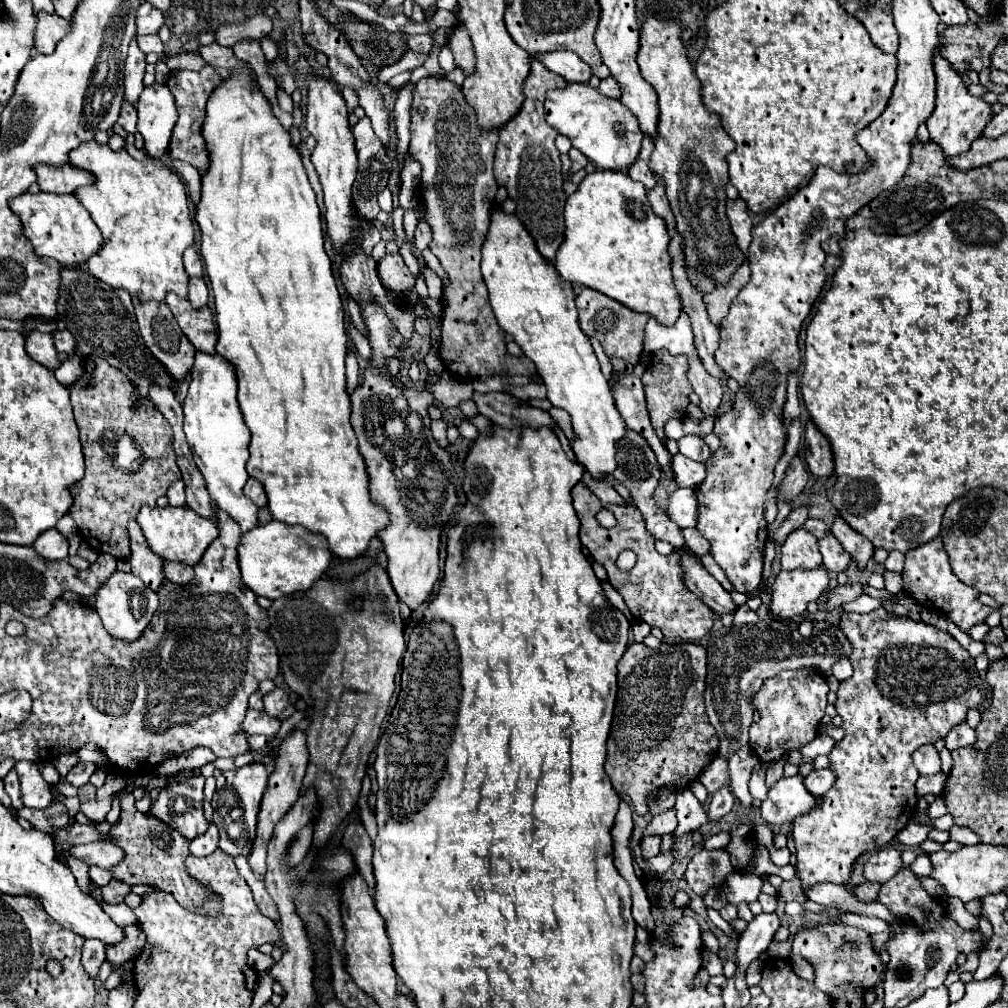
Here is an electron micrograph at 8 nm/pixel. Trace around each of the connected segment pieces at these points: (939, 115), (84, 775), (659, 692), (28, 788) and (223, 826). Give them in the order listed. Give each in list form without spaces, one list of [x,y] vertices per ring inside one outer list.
[[[935,54],[935,76],[937,76],[937,106],[927,120],[927,128],[931,140],[943,148],[945,156],[959,156],[969,150],[971,142],[981,136],[983,128],[991,120],[991,106],[981,98],[975,98],[967,92],[959,74],[943,60],[943,56]]]
[[[79,762],[69,774],[67,774],[67,782],[69,784],[73,784],[73,786],[83,786],[83,784],[87,784],[89,782],[89,778],[91,778],[91,774],[97,770],[97,766],[95,764],[83,764],[83,762]]]
[[[635,642],[623,652],[617,664],[619,690],[615,700],[611,732],[607,738],[605,772],[609,774],[615,792],[627,794],[631,798],[631,806],[639,816],[649,814],[647,800],[657,792],[661,790],[681,792],[689,788],[689,784],[717,754],[719,740],[715,728],[707,720],[703,704],[705,672],[707,672],[707,652],[703,646],[691,642],[679,642],[679,644],[663,642],[655,650]]]
[[[17,762],[15,770],[19,774],[21,782],[21,800],[27,808],[47,808],[53,800],[53,794],[49,790],[49,784],[43,780],[39,766],[31,762]]]
[[[247,764],[237,770],[225,770],[217,778],[217,790],[211,800],[213,822],[219,828],[219,836],[221,836],[219,848],[231,856],[237,856],[237,854],[249,856],[251,852],[251,844],[257,828],[257,812],[259,812],[261,796],[267,788],[267,778],[269,778],[269,772],[263,764]]]

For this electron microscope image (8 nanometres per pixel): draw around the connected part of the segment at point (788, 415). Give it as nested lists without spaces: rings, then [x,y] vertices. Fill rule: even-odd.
[[[795,370],[789,372],[787,376],[787,404],[783,408],[783,424],[789,426],[793,418],[799,416],[799,398],[797,398],[797,374]]]

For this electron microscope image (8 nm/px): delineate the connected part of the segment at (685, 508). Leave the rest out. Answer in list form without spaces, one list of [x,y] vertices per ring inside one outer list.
[[[677,488],[671,496],[667,514],[675,520],[681,528],[693,528],[697,524],[697,500],[695,490],[691,488]]]

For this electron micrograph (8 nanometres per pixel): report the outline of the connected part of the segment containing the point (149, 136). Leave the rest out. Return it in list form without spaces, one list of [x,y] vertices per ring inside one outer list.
[[[165,84],[145,86],[137,102],[137,132],[145,138],[145,150],[153,158],[167,154],[173,126],[177,122],[175,100]]]

